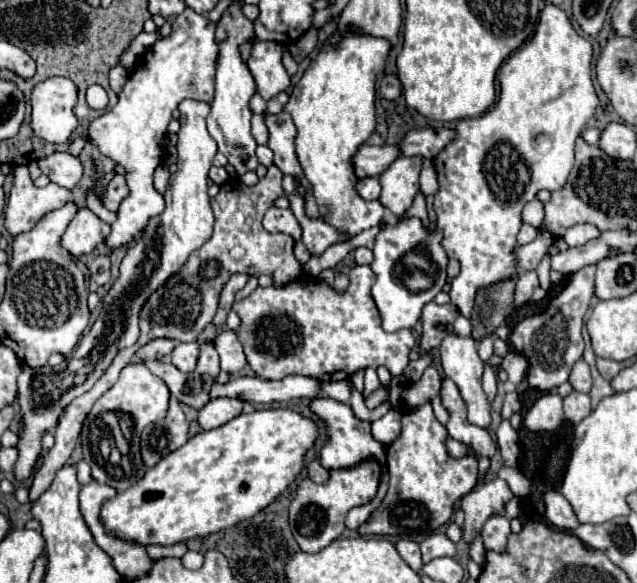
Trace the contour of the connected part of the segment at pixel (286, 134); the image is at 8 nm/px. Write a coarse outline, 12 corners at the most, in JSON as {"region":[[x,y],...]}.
{"region":[[266,114],[274,164],[294,178],[296,126],[290,114]]}

